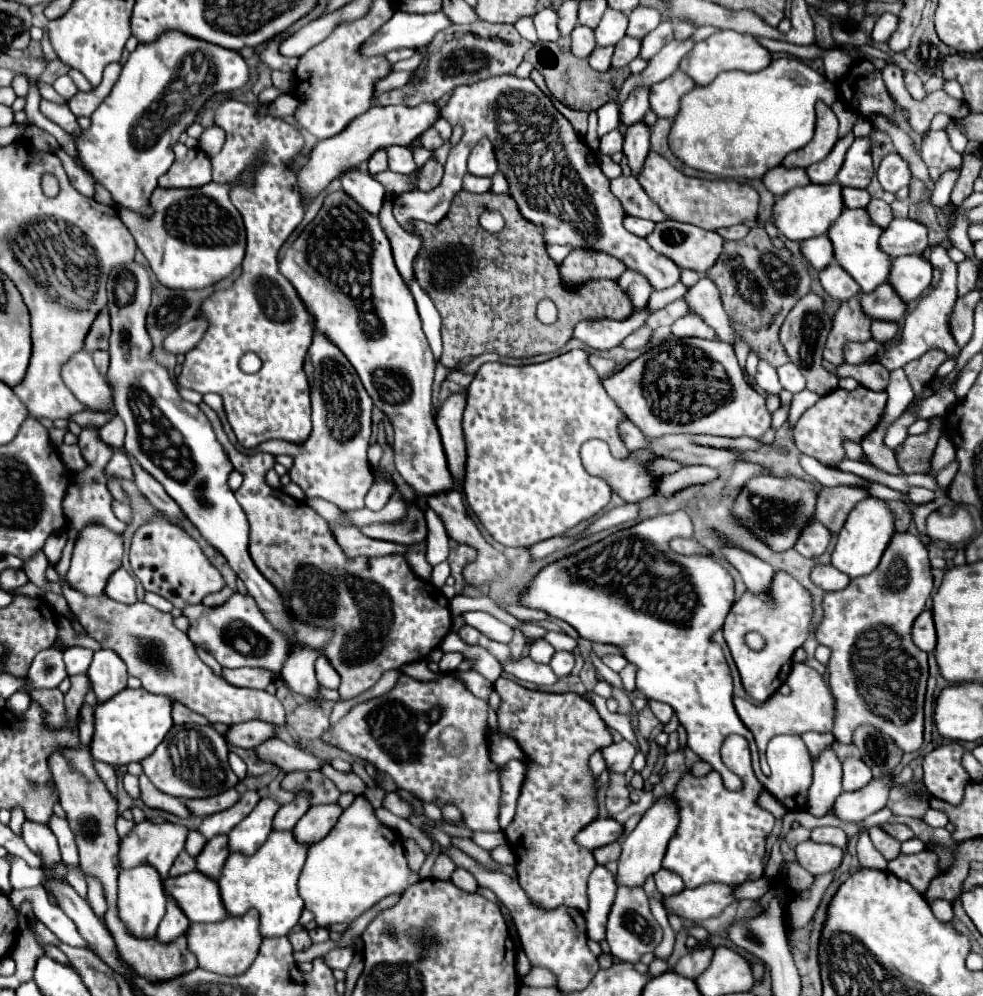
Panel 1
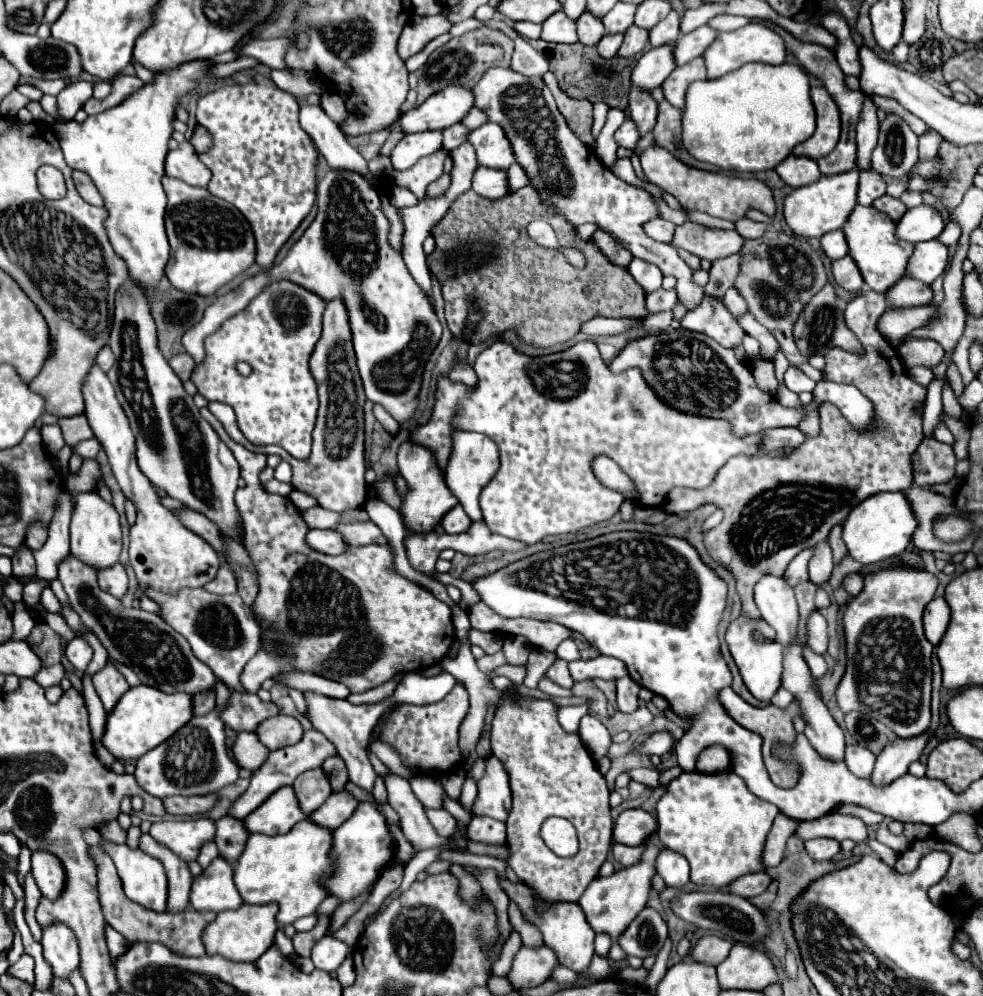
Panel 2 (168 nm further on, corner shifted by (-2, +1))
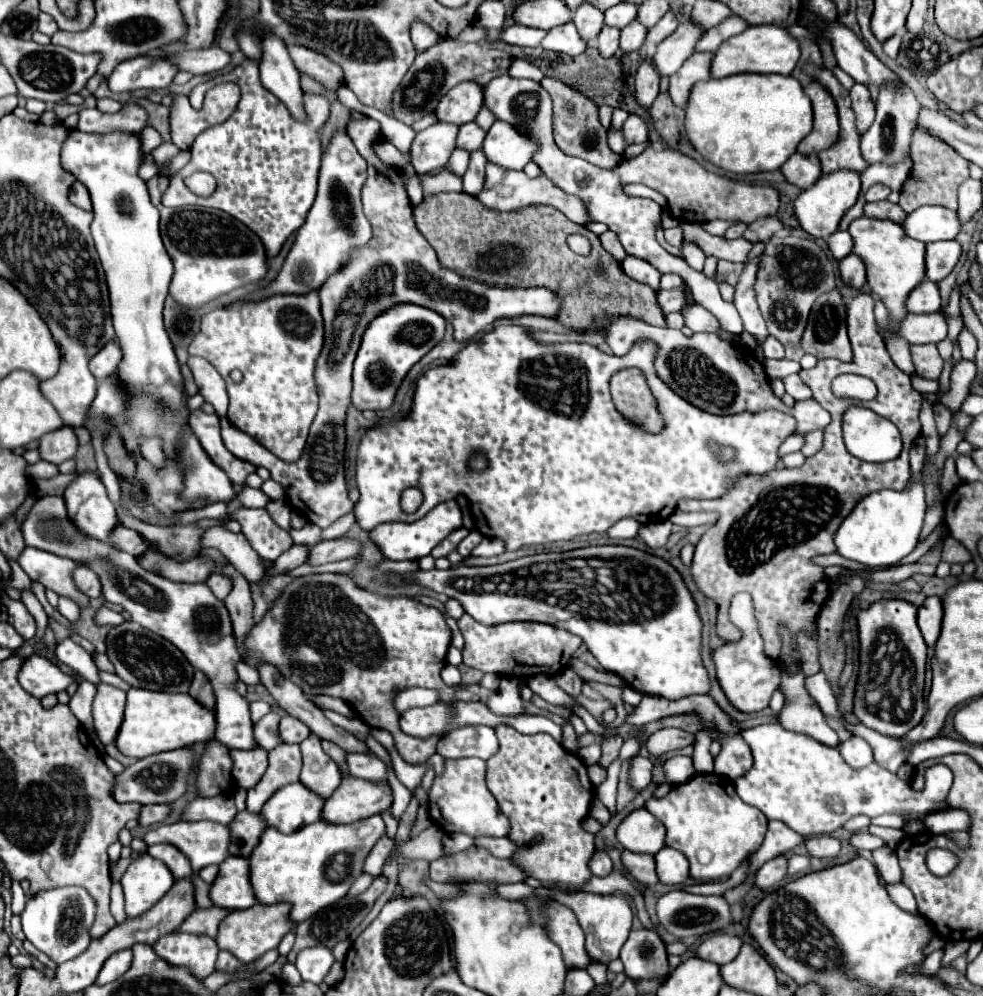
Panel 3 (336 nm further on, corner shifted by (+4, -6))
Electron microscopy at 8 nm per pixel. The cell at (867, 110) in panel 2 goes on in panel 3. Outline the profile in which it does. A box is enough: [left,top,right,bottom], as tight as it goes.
[850,83,874,135]

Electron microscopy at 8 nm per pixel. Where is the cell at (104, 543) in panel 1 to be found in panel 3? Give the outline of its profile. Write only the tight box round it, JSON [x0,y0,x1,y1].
[64,473,118,541]

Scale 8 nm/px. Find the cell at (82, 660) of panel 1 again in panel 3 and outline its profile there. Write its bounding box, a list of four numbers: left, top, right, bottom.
[56,637,100,683]

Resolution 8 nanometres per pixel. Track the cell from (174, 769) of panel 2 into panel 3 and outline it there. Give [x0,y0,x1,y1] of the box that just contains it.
[114,747,196,805]

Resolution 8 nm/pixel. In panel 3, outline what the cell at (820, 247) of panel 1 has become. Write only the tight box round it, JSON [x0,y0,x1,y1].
[828,231,852,259]

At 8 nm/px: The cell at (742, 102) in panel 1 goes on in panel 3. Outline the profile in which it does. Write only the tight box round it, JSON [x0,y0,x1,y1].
[686,73,812,173]

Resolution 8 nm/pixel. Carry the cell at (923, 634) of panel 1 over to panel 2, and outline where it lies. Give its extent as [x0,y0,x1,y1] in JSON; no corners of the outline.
[924,598,950,646]

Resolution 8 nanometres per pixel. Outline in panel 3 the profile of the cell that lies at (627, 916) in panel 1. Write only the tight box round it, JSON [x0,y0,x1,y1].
[620,929,670,979]

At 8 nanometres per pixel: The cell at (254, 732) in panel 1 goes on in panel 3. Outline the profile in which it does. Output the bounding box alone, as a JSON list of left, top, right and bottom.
[278,717,310,743]

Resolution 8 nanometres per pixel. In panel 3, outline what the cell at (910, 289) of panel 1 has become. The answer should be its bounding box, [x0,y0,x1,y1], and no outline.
[926,241,960,283]

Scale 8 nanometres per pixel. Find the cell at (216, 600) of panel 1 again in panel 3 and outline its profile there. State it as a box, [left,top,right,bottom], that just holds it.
[206,571,232,599]

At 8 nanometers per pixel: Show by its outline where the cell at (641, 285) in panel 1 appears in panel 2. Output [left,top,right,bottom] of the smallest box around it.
[628,258,662,292]

